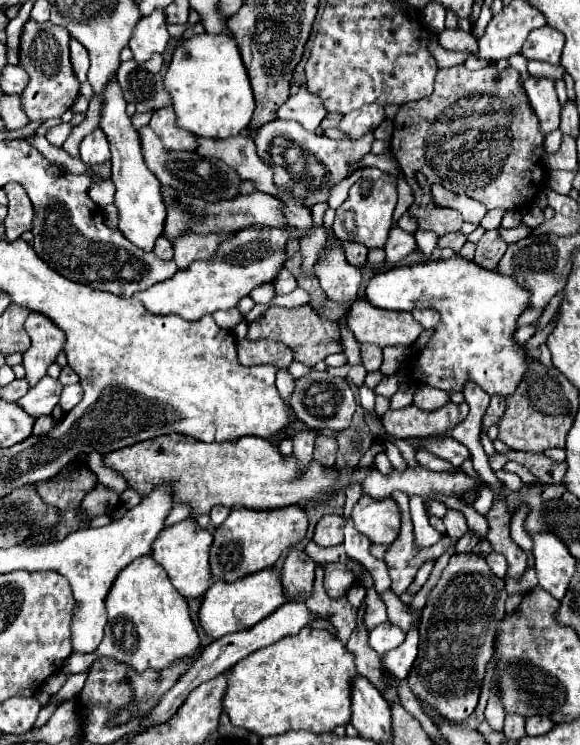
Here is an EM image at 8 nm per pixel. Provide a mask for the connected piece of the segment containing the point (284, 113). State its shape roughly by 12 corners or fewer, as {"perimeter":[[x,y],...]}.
{"perimeter":[[300,87],[278,109],[280,119],[314,131],[328,111],[320,97]]}

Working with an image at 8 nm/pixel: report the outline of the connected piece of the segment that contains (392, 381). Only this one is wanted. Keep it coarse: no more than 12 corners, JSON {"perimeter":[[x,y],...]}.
{"perimeter":[[396,375],[384,377],[374,391],[390,399],[398,389]]}

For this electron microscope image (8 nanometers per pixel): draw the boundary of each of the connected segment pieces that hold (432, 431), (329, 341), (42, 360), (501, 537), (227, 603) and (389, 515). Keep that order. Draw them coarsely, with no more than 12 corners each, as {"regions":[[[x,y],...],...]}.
{"regions":[[[468,405],[436,411],[388,410],[381,422],[396,439],[430,437],[456,427]],[[270,307],[246,339],[274,339],[314,367],[342,353],[340,321]],[[30,313],[32,339],[24,369],[34,387],[56,361],[66,335],[48,317]],[[496,501],[486,519],[494,551],[510,563],[506,577],[520,579],[526,553],[510,539],[510,517]],[[264,569],[204,593],[208,637],[256,625],[288,599],[280,573]],[[362,495],[354,527],[370,543],[396,541],[402,513],[394,499]]]}

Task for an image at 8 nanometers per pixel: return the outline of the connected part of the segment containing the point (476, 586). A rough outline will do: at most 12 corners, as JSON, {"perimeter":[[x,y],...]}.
{"perimeter":[[450,557],[408,685],[448,721],[478,705],[504,579]]}

